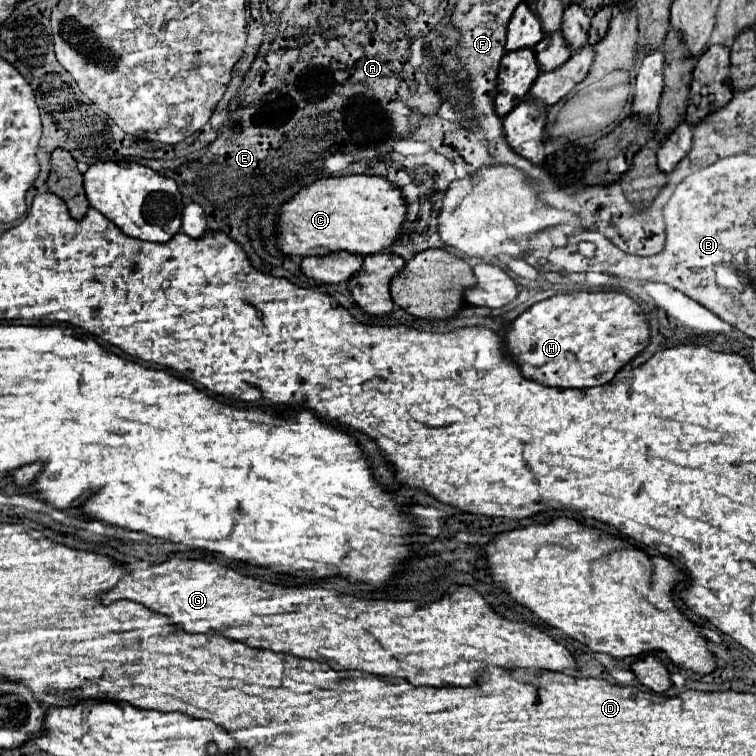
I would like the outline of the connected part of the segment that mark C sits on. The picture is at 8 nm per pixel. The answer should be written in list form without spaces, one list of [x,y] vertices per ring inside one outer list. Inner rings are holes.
[[[350,174],[338,178],[322,178],[296,192],[296,196],[288,198],[282,204],[280,216],[276,218],[276,244],[278,250],[288,256],[326,256],[328,252],[348,250],[356,256],[368,256],[376,252],[384,252],[392,240],[400,234],[402,222],[406,218],[406,202],[398,188],[394,188],[386,178],[366,176],[366,174]]]

